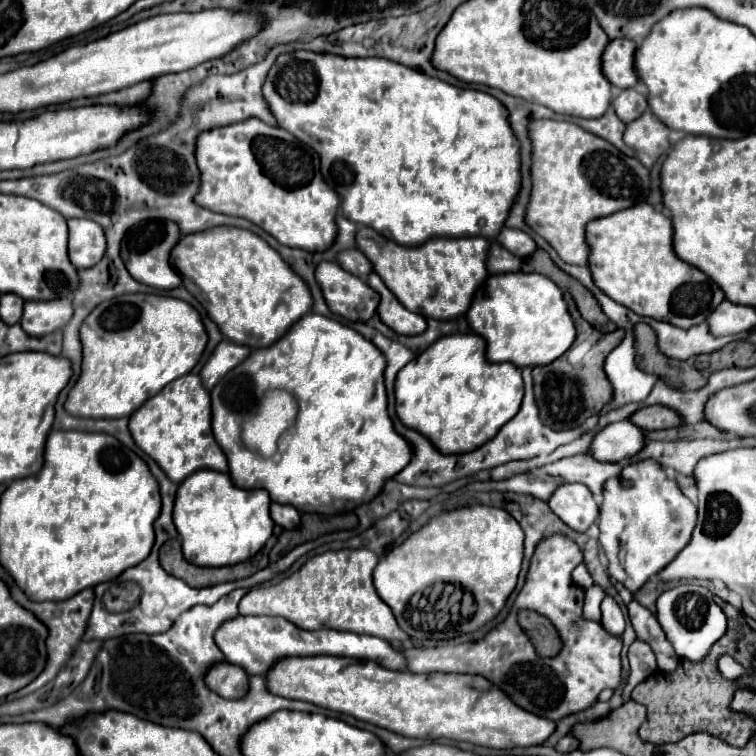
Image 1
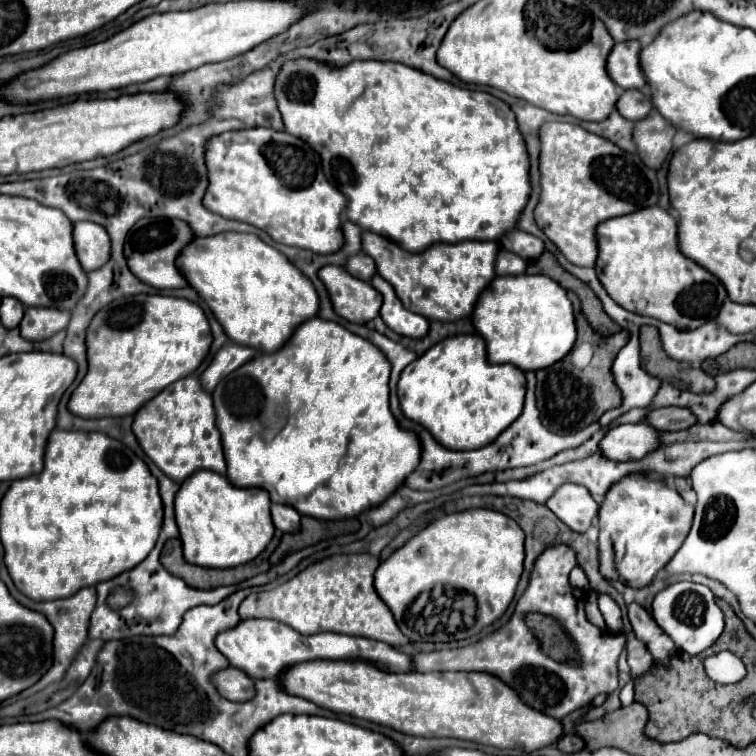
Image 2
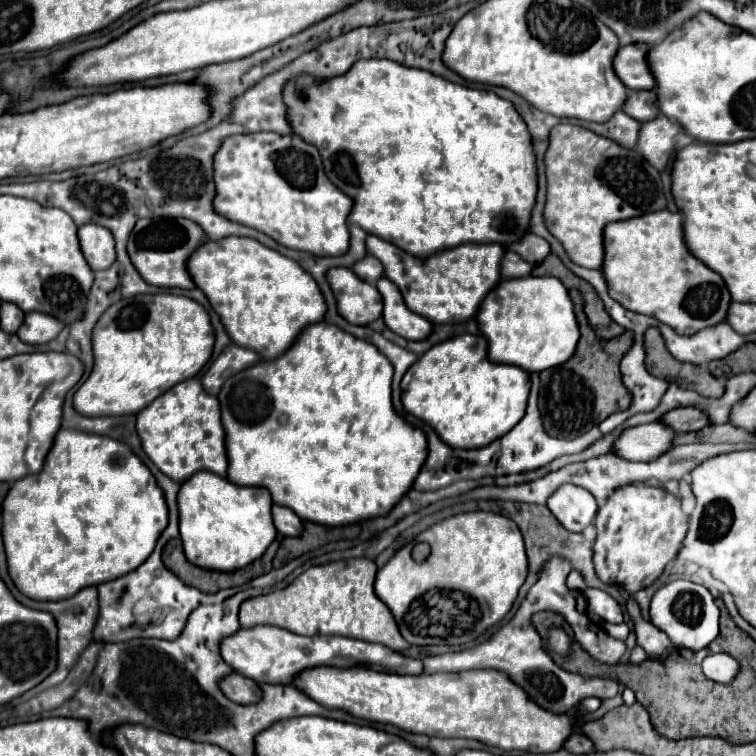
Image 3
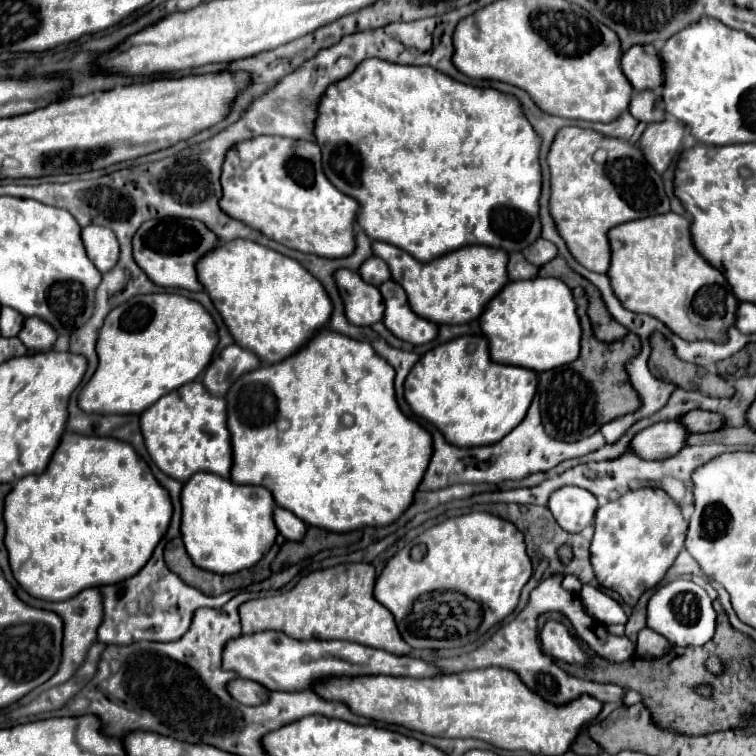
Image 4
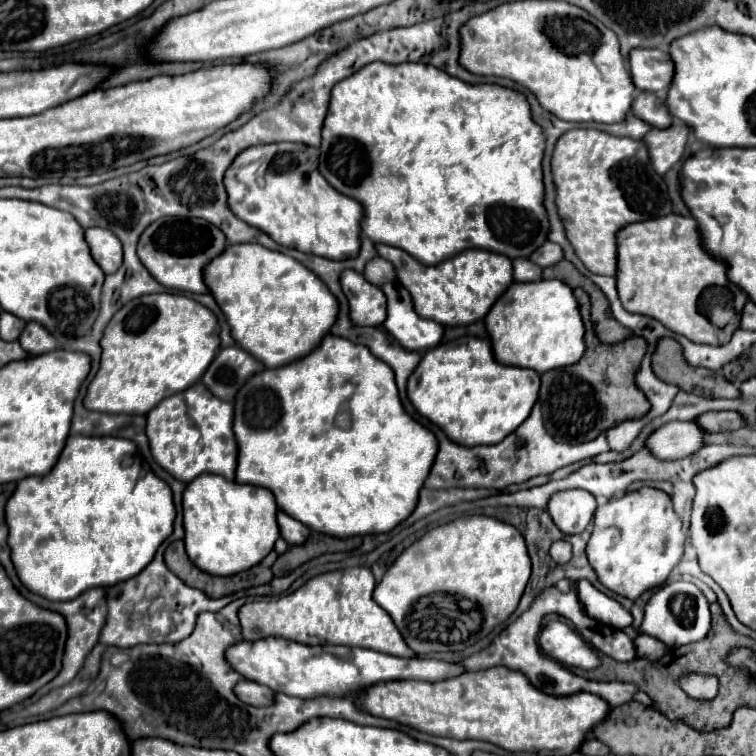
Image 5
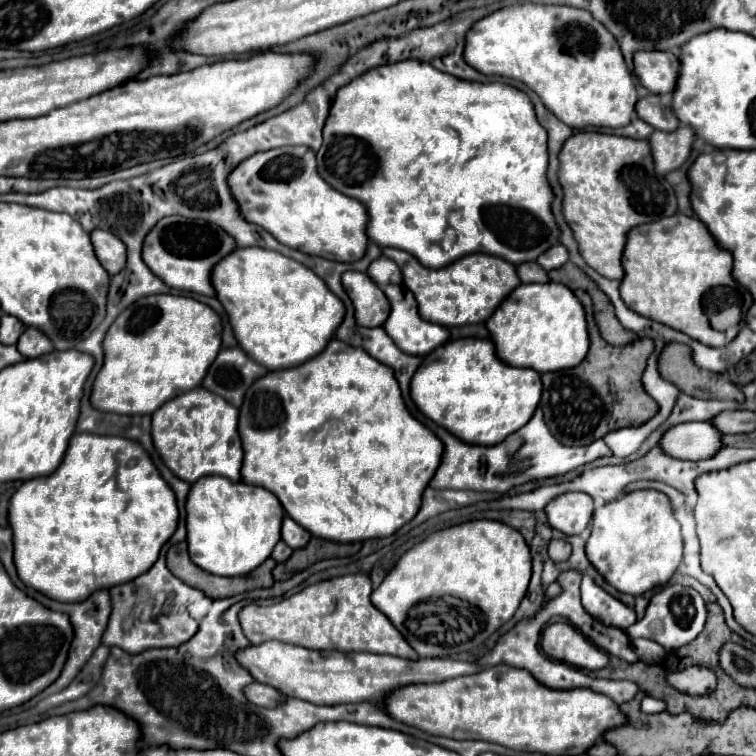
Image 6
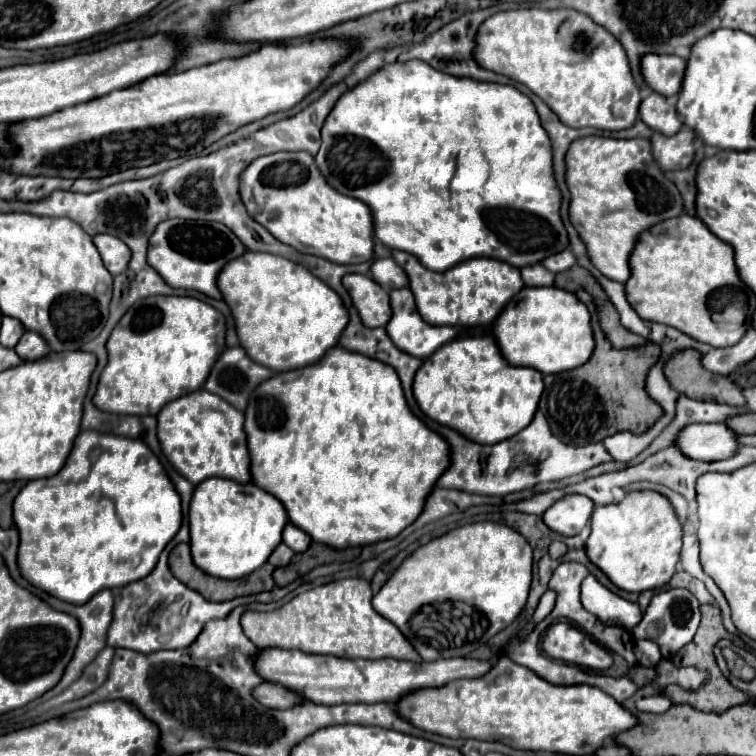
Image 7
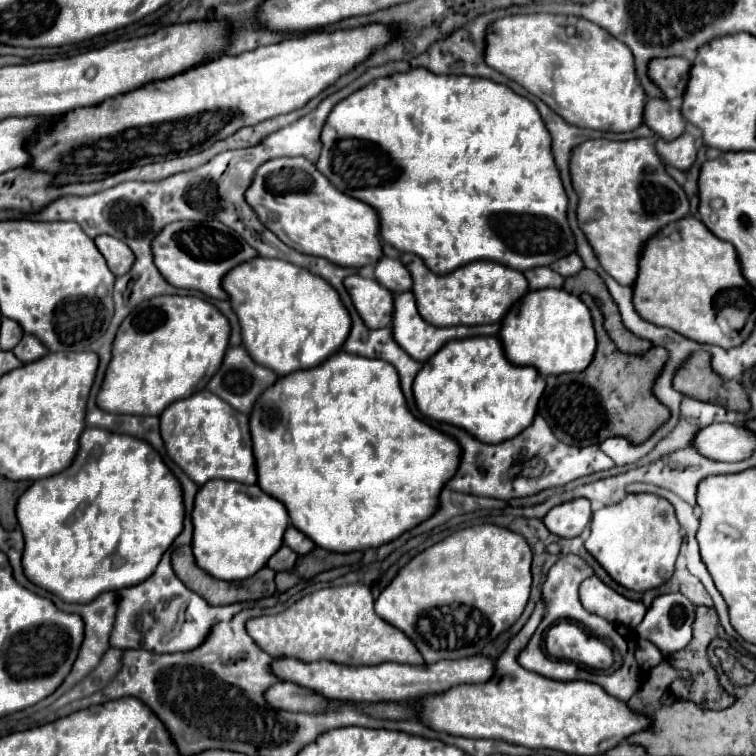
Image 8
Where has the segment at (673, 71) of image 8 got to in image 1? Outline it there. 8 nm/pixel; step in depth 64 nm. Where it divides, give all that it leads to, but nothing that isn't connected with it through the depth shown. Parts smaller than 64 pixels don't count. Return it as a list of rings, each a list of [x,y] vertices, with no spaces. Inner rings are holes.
[[[614,38],[602,54],[602,72],[610,84],[618,88],[634,88],[638,76],[634,72],[636,44],[628,38]]]

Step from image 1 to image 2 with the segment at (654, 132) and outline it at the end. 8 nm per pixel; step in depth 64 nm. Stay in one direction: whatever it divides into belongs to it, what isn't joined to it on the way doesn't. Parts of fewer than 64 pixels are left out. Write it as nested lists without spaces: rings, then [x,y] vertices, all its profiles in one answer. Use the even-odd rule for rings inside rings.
[[[652,110],[648,118],[634,122],[632,140],[636,144],[640,160],[648,168],[658,170],[672,150],[674,134],[676,128],[668,120],[664,120],[656,110]]]

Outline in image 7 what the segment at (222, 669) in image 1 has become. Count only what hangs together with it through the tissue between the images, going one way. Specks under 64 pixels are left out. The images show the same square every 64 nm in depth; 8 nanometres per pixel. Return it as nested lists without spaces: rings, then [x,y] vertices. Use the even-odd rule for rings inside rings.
[[[262,682],[260,686],[256,686],[252,690],[252,696],[266,708],[290,708],[300,700],[296,694],[292,694],[284,686],[272,684],[272,682]]]

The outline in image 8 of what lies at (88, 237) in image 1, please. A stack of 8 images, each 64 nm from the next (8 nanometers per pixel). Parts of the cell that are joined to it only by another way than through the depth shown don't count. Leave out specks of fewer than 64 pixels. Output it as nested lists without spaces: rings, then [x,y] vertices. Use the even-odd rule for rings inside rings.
[[[96,236],[94,238],[100,254],[104,256],[104,260],[108,262],[108,268],[114,276],[122,276],[130,270],[130,266],[134,264],[134,254],[132,250],[118,238],[114,236]]]

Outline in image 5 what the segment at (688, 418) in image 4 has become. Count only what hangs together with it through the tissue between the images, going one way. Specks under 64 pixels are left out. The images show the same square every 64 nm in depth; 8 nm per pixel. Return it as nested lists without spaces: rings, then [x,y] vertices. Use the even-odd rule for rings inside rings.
[[[708,412],[700,414],[700,418],[696,418],[694,422],[704,426],[706,432],[732,432],[744,426],[740,414],[736,412]]]

